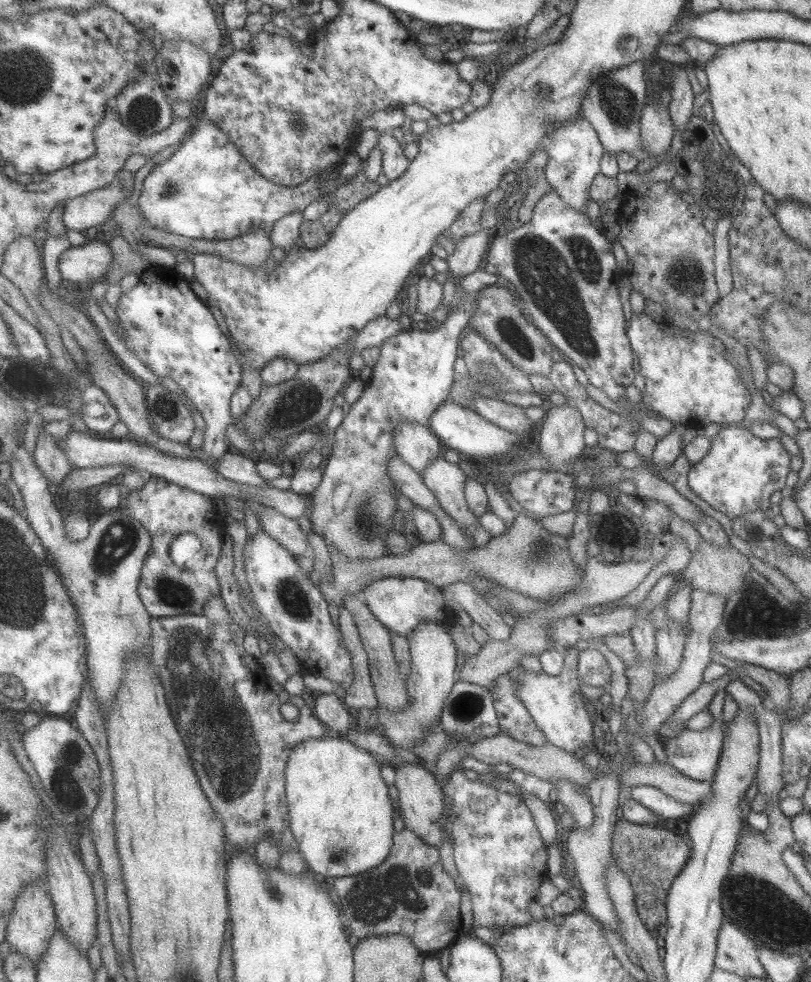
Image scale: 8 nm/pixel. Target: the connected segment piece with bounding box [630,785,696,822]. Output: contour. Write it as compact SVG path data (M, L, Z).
M632 786L630 799L648 808L656 814L660 822L666 818L689 818L695 807L691 804L679 804L664 792L653 786Z

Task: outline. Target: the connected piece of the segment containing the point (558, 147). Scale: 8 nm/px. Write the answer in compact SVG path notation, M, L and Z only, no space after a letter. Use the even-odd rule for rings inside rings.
M581 114L573 122L554 126L550 134L544 138L542 148L549 155L545 167L545 175L551 187L561 195L561 198L573 207L573 210L585 213L589 202L589 184L600 172L600 158L604 147L600 142L596 129Z

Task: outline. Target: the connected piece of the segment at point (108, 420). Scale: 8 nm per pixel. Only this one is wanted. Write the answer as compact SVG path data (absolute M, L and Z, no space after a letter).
M91 383L83 390L83 407L81 417L86 426L103 435L105 432L113 431L113 428L121 421L117 407L109 395L99 386Z

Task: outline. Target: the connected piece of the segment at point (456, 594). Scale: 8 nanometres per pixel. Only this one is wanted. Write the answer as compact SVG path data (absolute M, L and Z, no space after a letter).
M458 582L444 588L448 597L453 598L479 624L490 637L508 641L512 637L513 627L509 626L498 610L495 610L475 587L469 582Z

